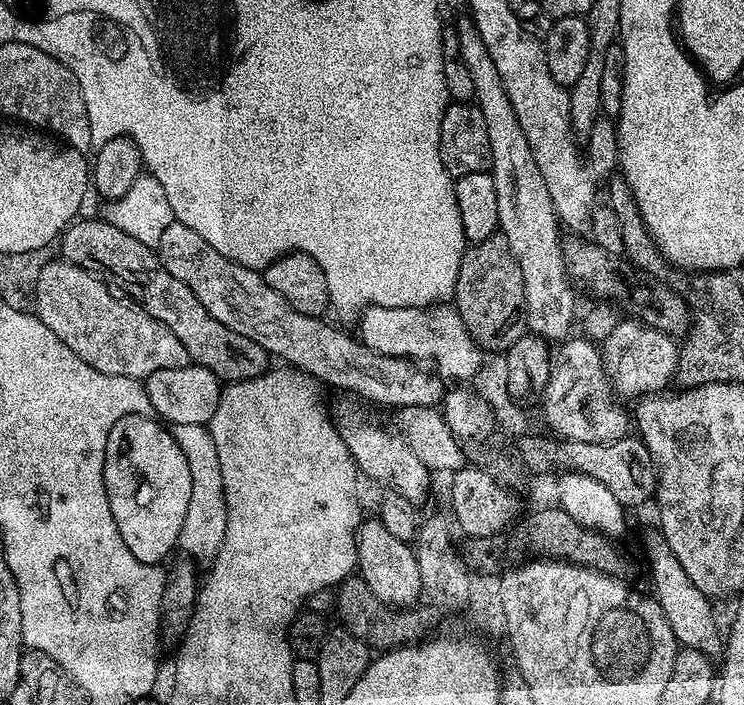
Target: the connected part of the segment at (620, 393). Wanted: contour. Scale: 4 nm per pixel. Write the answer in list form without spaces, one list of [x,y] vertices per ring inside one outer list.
[[[624,318],[618,326],[614,326],[614,330],[610,330],[610,334],[602,342],[602,355],[604,370],[612,381],[615,395],[620,398],[643,398],[669,387],[676,373],[680,350],[673,337],[654,330],[648,324],[641,324],[639,319]]]

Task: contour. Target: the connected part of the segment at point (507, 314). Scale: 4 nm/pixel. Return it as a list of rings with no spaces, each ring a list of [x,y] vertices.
[[[494,235],[482,242],[472,244],[465,251],[460,269],[458,270],[458,282],[454,293],[454,307],[466,330],[472,335],[472,340],[485,353],[500,352],[507,353],[518,338],[526,334],[526,317],[524,314],[524,283],[522,282],[522,266],[514,258],[510,250],[510,242],[502,235]]]

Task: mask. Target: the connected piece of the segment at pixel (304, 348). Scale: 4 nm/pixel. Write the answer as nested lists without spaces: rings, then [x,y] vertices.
[[[175,222],[166,226],[166,231],[163,232],[158,245],[158,259],[167,272],[174,274],[174,278],[178,278],[178,282],[186,282],[186,286],[194,290],[198,302],[202,302],[202,306],[206,306],[208,313],[218,318],[218,322],[222,322],[222,326],[226,326],[229,332],[237,332],[242,334],[242,338],[250,338],[250,342],[258,342],[258,346],[262,346],[269,357],[276,359],[277,356],[280,359],[277,361],[299,368],[307,376],[313,376],[321,385],[329,384],[332,388],[341,388],[344,391],[341,393],[351,394],[369,405],[385,404],[393,410],[431,408],[439,405],[446,395],[445,381],[429,371],[427,367],[397,356],[378,354],[361,344],[355,335],[347,336],[342,329],[327,324],[327,319],[298,314],[298,310],[294,310],[294,306],[290,306],[290,302],[286,302],[282,294],[275,292],[264,281],[263,275],[257,269],[247,268],[218,254],[218,250],[214,250],[210,242],[198,238],[198,234],[190,230],[190,226]]]

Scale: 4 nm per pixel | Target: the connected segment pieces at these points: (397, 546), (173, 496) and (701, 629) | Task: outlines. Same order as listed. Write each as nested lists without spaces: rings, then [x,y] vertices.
[[[364,518],[356,532],[356,558],[358,575],[374,590],[382,602],[393,606],[411,607],[423,595],[421,586],[421,570],[418,567],[415,549],[409,541],[394,538],[390,530],[378,518]]]
[[[126,414],[126,418],[118,418],[118,422],[114,422],[106,438],[104,489],[114,514],[114,522],[118,526],[118,534],[122,534],[122,542],[126,542],[130,554],[134,554],[138,562],[156,566],[159,560],[177,551],[189,509],[191,480],[190,465],[186,454],[182,454],[182,446],[159,419],[148,414]]]
[[[655,523],[644,528],[644,552],[652,563],[651,591],[662,614],[666,614],[666,622],[670,622],[670,630],[674,630],[677,645],[698,650],[709,658],[719,657],[724,651],[726,640],[722,635],[722,628],[720,632],[716,625],[716,616],[712,613],[713,601],[702,595],[690,582],[690,578],[686,578],[686,572],[682,570],[682,566],[678,566],[678,558],[674,558],[670,544]]]

